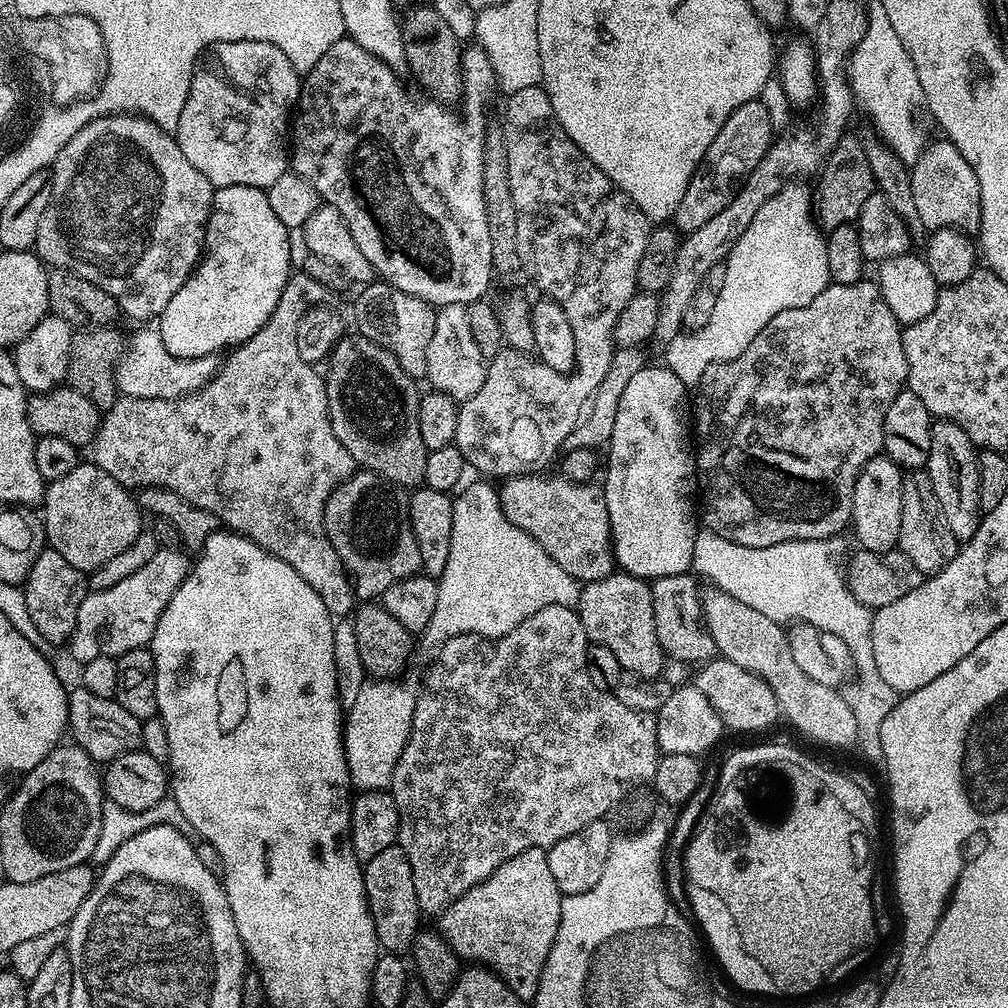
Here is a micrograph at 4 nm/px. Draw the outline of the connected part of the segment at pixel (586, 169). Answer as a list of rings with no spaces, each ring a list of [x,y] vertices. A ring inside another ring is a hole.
[[[540,84],[526,86],[526,90],[507,93],[505,100],[508,101],[504,104],[502,131],[504,145],[506,146],[506,158],[510,166],[510,190],[514,190],[514,210],[518,210],[518,254],[520,255],[522,272],[523,275],[528,275],[538,287],[545,288],[548,291],[545,293],[560,294],[556,292],[568,292],[566,307],[569,316],[572,317],[572,329],[574,330],[574,342],[576,343],[576,365],[572,367],[569,373],[552,370],[550,366],[543,364],[539,358],[533,358],[527,351],[511,346],[501,348],[495,358],[487,361],[488,373],[482,382],[482,386],[478,386],[478,394],[474,394],[470,399],[460,404],[458,430],[456,431],[454,443],[456,449],[464,456],[465,465],[469,469],[477,468],[478,471],[485,472],[483,475],[488,478],[493,478],[492,476],[507,478],[509,476],[540,474],[547,469],[544,467],[552,459],[552,463],[557,459],[558,453],[564,448],[564,443],[570,434],[570,430],[574,430],[574,422],[578,422],[578,413],[581,412],[582,405],[591,398],[594,390],[598,390],[598,385],[602,383],[602,378],[606,378],[606,370],[610,370],[614,341],[616,339],[616,323],[622,314],[622,310],[626,310],[630,298],[637,295],[638,262],[642,262],[642,254],[648,245],[648,233],[650,231],[650,222],[646,218],[646,214],[642,214],[642,210],[638,210],[635,202],[622,189],[616,188],[614,182],[610,182],[610,178],[606,178],[606,174],[602,174],[602,170],[598,170],[598,166],[594,166],[594,162],[590,162],[590,158],[586,158],[586,154],[582,154],[582,150],[566,134],[566,130],[562,130],[562,126],[554,114],[554,106],[550,106],[550,98],[545,88]]]

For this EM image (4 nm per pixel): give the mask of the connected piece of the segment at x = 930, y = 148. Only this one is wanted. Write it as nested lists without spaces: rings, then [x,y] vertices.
[[[946,138],[925,145],[924,151],[911,165],[909,176],[914,203],[925,229],[955,228],[966,234],[975,233],[980,227],[981,190],[973,167],[963,158],[957,147]]]

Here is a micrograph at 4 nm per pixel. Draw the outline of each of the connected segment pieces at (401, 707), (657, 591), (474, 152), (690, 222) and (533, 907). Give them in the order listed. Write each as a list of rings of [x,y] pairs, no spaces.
[[[384,678],[384,688],[367,688],[364,685],[349,709],[349,720],[347,717],[342,728],[348,772],[353,787],[359,791],[383,791],[391,785],[393,768],[414,730],[408,716],[413,716],[419,687],[416,688],[412,682],[400,682],[397,688],[392,688],[393,681]]]
[[[683,572],[658,576],[651,581],[654,598],[654,626],[665,657],[681,660],[684,664],[696,664],[713,659],[712,635],[704,622],[702,588],[696,585],[697,577]]]
[[[341,38],[318,58],[318,66],[311,68],[303,77],[300,85],[300,98],[294,108],[294,119],[290,124],[290,168],[316,191],[317,197],[323,203],[334,206],[338,214],[346,222],[354,242],[358,242],[358,250],[362,250],[366,262],[370,262],[373,273],[383,283],[392,288],[402,290],[406,294],[414,294],[414,298],[422,298],[427,304],[439,306],[441,304],[470,305],[476,300],[483,300],[489,294],[488,287],[494,281],[492,266],[492,251],[490,250],[490,226],[486,222],[486,198],[482,194],[482,166],[484,165],[484,151],[490,121],[488,121],[488,100],[498,96],[494,66],[490,66],[490,58],[479,46],[465,47],[460,58],[460,78],[462,81],[462,95],[458,101],[460,112],[452,113],[451,107],[440,102],[429,102],[427,99],[416,101],[404,93],[400,80],[393,69],[384,64],[374,54],[362,50],[358,42],[350,38]]]
[[[750,98],[738,106],[730,118],[726,118],[723,126],[716,130],[715,138],[710,142],[704,159],[696,167],[676,207],[674,224],[681,233],[687,234],[698,230],[698,226],[706,226],[714,214],[721,212],[736,197],[737,188],[768,153],[768,147],[774,139],[772,131],[774,125],[770,110],[759,98]]]
[[[531,848],[498,866],[488,880],[474,886],[439,913],[438,931],[457,957],[487,966],[525,1002],[535,1001],[546,958],[558,934],[564,897],[550,874],[548,853]]]

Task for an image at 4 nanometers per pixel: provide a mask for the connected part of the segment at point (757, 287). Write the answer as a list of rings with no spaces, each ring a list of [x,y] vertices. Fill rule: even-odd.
[[[800,182],[784,185],[781,192],[771,196],[762,206],[762,210],[754,214],[754,222],[746,226],[746,234],[738,238],[724,264],[726,278],[718,294],[718,302],[714,306],[714,314],[710,314],[710,322],[706,322],[706,326],[702,326],[697,332],[676,336],[666,345],[666,367],[678,374],[678,378],[682,378],[686,386],[695,386],[702,378],[704,370],[711,364],[738,358],[738,354],[742,354],[742,350],[746,350],[746,346],[750,346],[750,342],[758,338],[758,330],[762,330],[762,326],[766,326],[766,322],[770,322],[774,314],[806,306],[806,302],[818,298],[818,294],[822,294],[822,290],[828,287],[830,281],[826,266],[825,237],[822,232],[820,236],[815,222],[812,221],[813,193],[811,196],[802,185]]]

